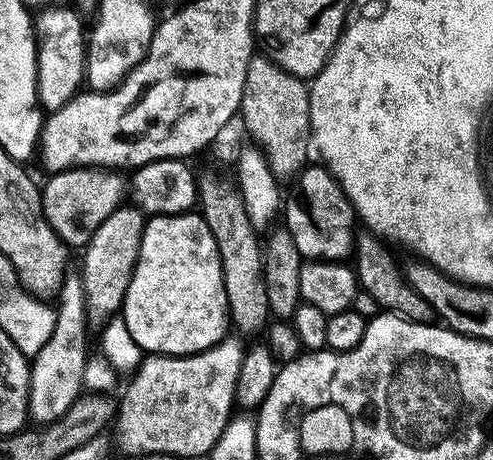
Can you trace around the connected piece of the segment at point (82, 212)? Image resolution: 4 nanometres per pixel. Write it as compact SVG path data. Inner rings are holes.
M79 167L47 176L42 190L42 210L56 235L67 247L84 247L96 235L96 227L112 215L128 197L127 178L116 169Z

